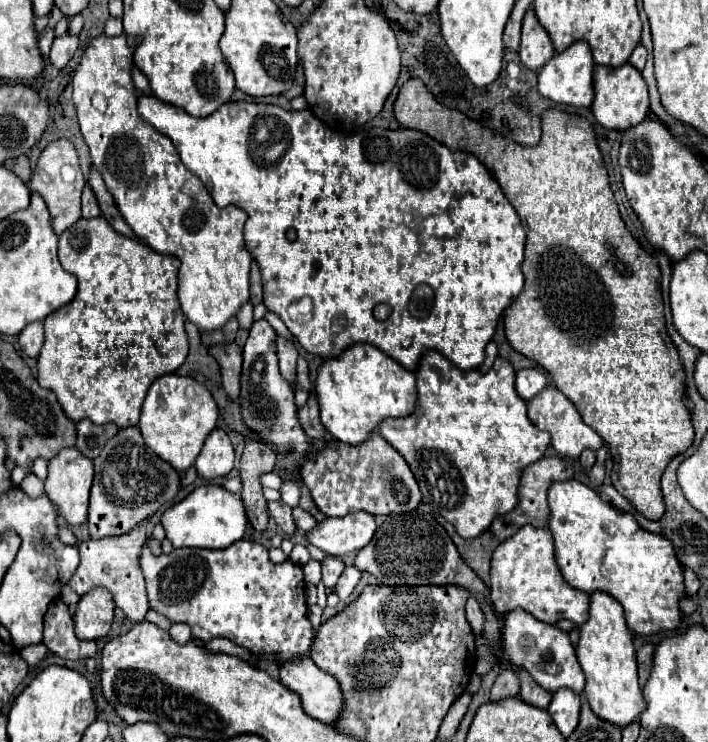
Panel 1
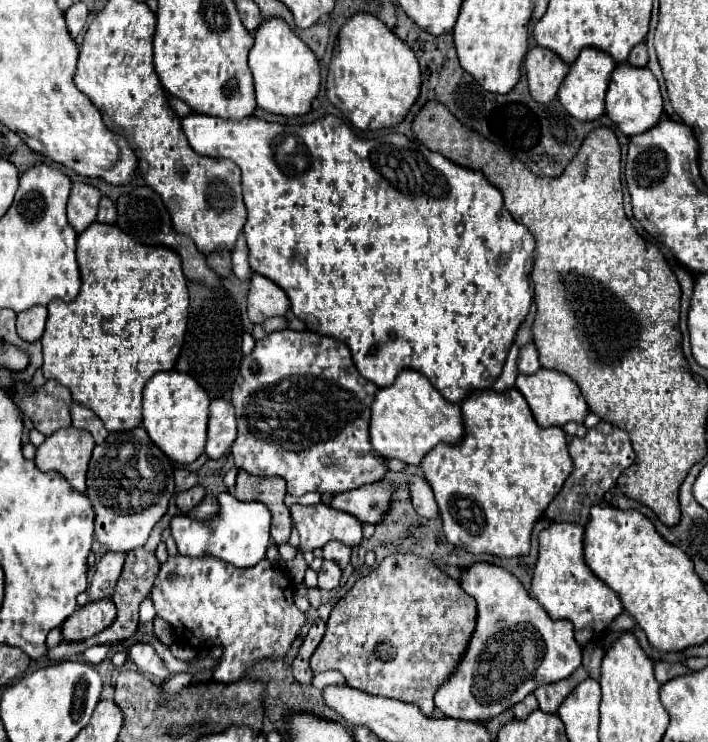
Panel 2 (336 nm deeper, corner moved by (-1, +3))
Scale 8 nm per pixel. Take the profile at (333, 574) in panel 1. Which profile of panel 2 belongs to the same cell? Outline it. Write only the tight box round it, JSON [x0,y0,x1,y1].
[324,541,352,569]

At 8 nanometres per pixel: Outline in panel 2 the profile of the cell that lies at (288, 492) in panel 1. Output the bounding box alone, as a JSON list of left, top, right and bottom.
[232,329,386,497]

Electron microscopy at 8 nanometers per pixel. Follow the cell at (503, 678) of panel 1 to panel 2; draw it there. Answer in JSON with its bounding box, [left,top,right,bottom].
[512,693,538,719]

